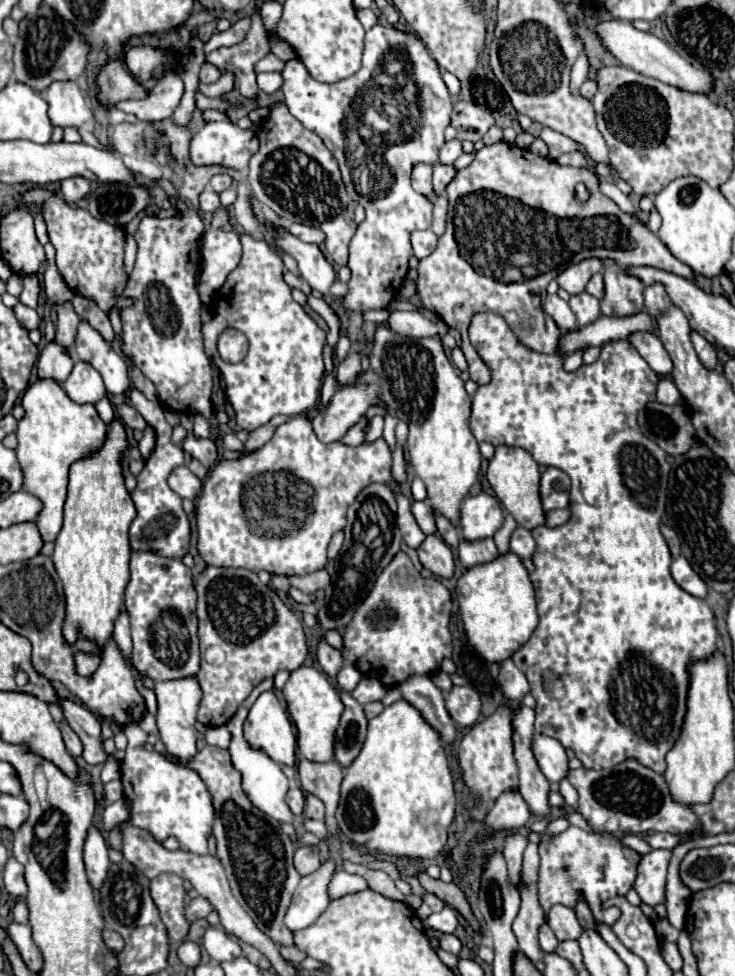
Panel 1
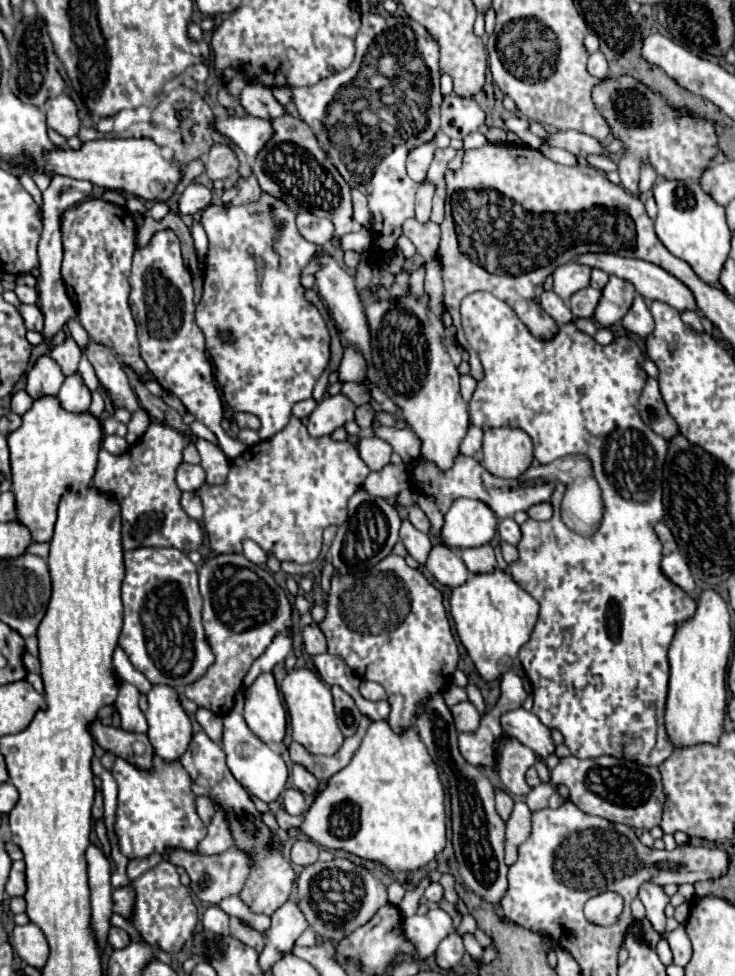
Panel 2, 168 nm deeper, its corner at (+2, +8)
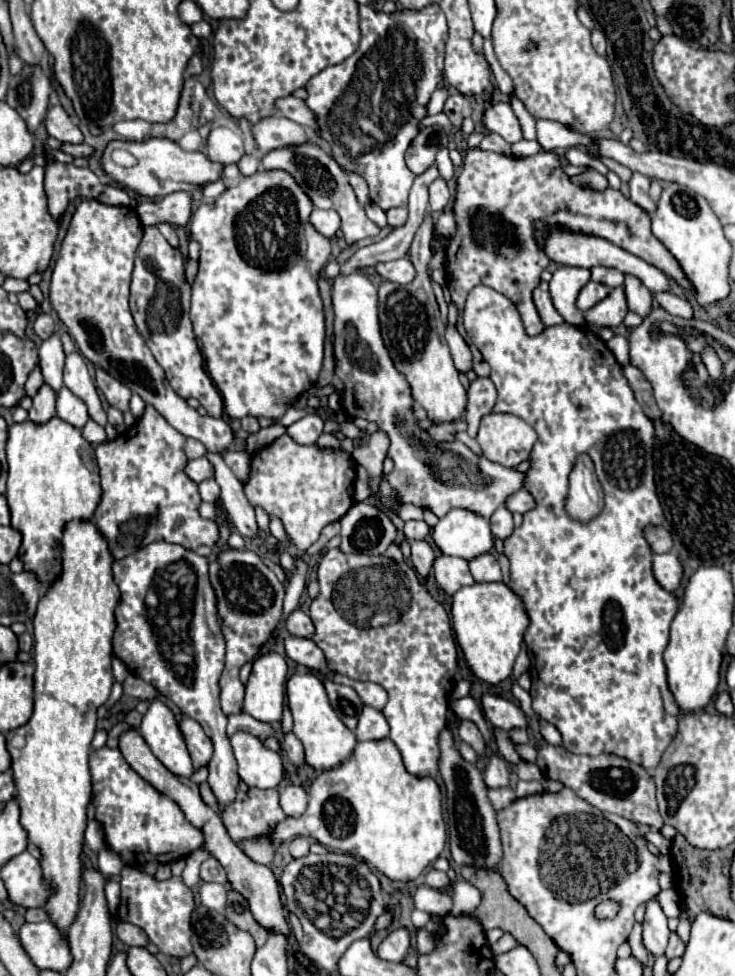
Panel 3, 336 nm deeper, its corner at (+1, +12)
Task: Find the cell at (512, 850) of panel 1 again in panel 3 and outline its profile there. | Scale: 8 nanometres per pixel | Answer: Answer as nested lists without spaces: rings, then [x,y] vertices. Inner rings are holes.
[[[492,756],[490,764],[488,764],[486,772],[484,772],[486,786],[488,788],[506,788],[506,786],[510,786],[508,774],[510,774],[508,764],[500,756]]]

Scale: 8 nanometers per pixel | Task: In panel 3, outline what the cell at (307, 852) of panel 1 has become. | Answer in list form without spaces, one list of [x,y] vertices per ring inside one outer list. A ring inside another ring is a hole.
[[[304,836],[294,838],[294,840],[290,842],[290,854],[292,854],[292,858],[304,858],[304,856],[308,856],[310,844],[312,844],[310,838],[304,838]]]

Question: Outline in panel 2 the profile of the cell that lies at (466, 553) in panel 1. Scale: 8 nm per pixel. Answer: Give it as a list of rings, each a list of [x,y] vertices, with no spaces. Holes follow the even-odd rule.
[[[489,544],[479,546],[479,548],[467,548],[461,550],[461,558],[471,574],[487,574],[497,568],[493,548]]]

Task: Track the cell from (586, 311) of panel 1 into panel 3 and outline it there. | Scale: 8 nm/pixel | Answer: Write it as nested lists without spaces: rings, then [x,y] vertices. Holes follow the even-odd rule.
[[[590,280],[590,282],[580,290],[578,300],[576,300],[576,306],[578,306],[582,312],[586,312],[586,310],[590,310],[594,304],[598,304],[602,298],[606,298],[608,294],[610,294],[610,288],[608,288],[608,286]]]

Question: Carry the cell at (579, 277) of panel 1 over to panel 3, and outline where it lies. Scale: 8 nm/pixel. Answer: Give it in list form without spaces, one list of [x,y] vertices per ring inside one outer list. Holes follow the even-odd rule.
[[[558,266],[550,280],[550,296],[556,310],[568,324],[586,328],[584,314],[576,308],[576,296],[582,286],[590,280],[590,270],[576,266]]]

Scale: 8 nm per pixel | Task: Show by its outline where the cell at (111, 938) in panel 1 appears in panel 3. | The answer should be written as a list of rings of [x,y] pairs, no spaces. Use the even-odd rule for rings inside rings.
[[[118,922],[116,926],[116,936],[126,944],[126,946],[146,946],[148,938],[144,940],[144,932],[140,928],[136,928],[134,924],[128,922]]]

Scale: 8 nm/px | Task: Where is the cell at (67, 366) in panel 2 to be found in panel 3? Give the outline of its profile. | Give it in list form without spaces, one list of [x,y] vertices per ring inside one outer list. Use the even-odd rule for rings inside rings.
[[[70,352],[66,354],[66,364],[64,364],[64,384],[86,402],[88,414],[92,420],[96,420],[100,426],[106,426],[107,414],[102,410],[94,380],[86,368],[86,362],[80,352]]]

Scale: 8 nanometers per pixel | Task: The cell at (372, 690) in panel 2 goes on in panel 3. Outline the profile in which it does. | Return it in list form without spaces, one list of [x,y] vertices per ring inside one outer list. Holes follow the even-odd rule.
[[[338,673],[333,675],[333,680],[336,683],[347,684],[354,688],[354,690],[358,692],[360,700],[362,700],[364,704],[368,704],[368,706],[374,706],[376,710],[382,710],[384,704],[388,702],[388,694],[386,694],[386,690],[384,690],[380,684],[352,680]]]

